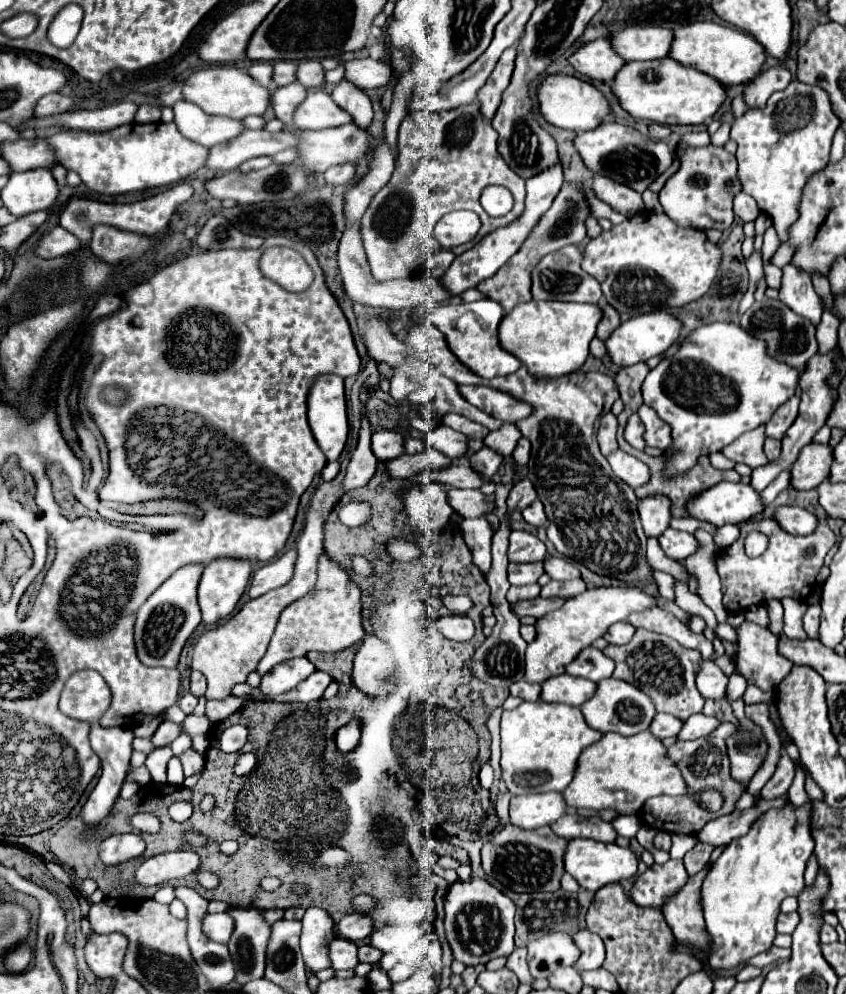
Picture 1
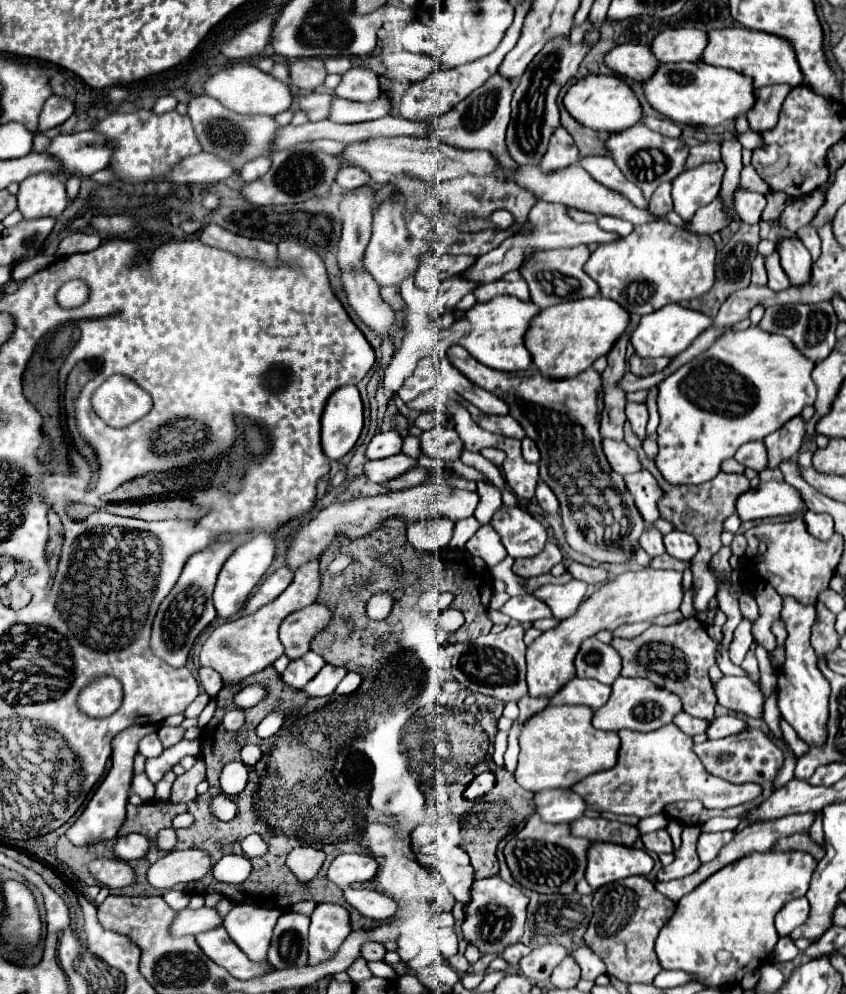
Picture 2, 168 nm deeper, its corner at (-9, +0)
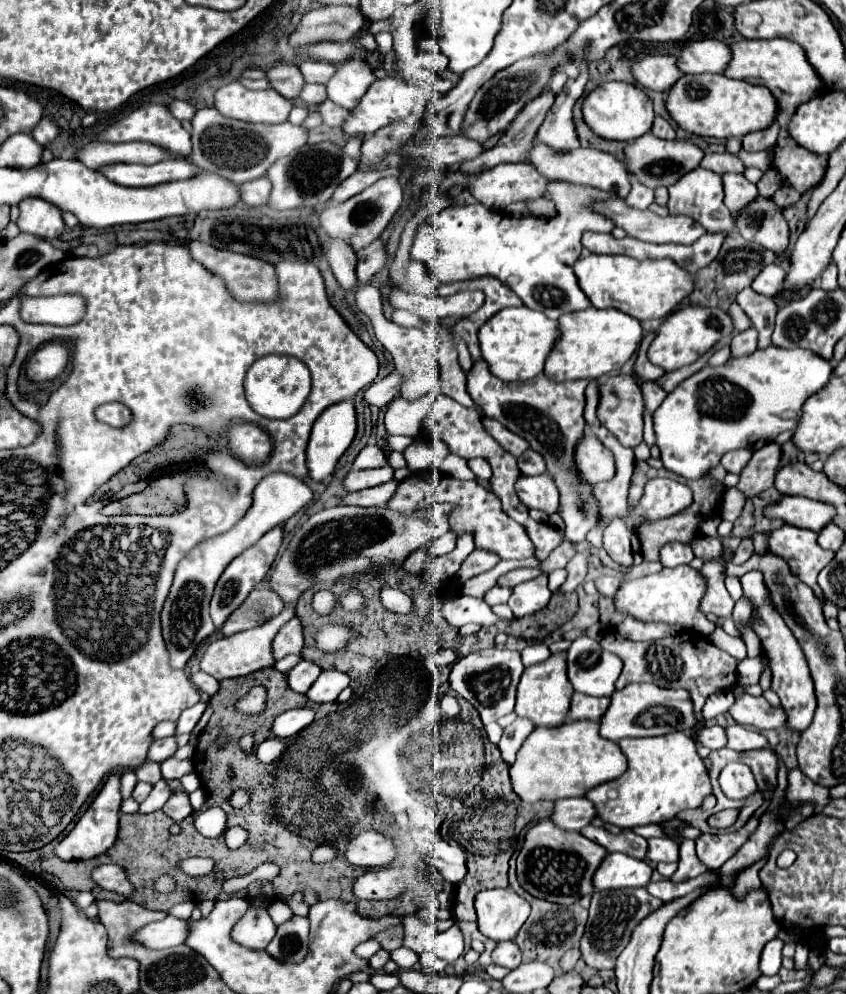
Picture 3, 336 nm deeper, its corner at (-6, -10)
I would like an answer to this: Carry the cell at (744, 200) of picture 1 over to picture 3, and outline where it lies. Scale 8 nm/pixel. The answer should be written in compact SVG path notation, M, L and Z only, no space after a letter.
M728 173L722 175L724 179L724 203L736 215L740 209L744 209L750 201L758 197L758 189L754 183L750 183L744 175Z

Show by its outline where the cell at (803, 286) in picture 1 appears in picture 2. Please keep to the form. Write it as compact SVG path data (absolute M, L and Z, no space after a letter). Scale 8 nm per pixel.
M783 239L779 245L781 267L787 273L791 285L809 285L811 283L811 255L799 239Z

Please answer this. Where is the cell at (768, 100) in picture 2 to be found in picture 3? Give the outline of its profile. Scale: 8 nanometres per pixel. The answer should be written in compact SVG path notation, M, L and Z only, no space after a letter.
M774 123L766 131L756 131L756 133L744 135L742 137L742 149L744 151L766 151L766 149L772 149L776 145L778 131L780 131L780 127L778 127L778 123Z

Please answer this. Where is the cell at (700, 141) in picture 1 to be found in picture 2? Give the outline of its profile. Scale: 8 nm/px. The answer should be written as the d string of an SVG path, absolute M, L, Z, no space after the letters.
M711 141L711 143L699 143L695 147L691 147L689 157L687 157L687 169L693 169L697 165L703 163L711 163L711 161L719 161L721 153L719 153L719 143Z

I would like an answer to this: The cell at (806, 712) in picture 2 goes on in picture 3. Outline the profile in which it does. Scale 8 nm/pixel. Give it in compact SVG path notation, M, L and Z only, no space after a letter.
M748 571L740 577L742 583L742 591L744 597L754 605L752 611L752 629L754 633L760 637L762 641L762 649L770 659L770 669L772 669L772 691L780 697L786 713L788 713L788 729L796 729L796 731L804 731L812 719L814 719L814 711L816 711L816 695L814 695L814 683L810 677L810 669L806 663L806 657L796 641L796 637L792 635L792 631L788 629L788 625L784 623L784 619L778 615L778 611L774 609L772 601L768 599L768 591L766 585L762 581L762 573L760 571Z

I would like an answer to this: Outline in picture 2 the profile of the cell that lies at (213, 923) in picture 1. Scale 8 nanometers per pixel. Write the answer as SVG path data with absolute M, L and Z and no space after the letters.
M201 907L197 911L183 909L179 911L175 923L173 923L173 935L199 935L203 931L211 931L223 925L223 917L211 909L211 907Z

